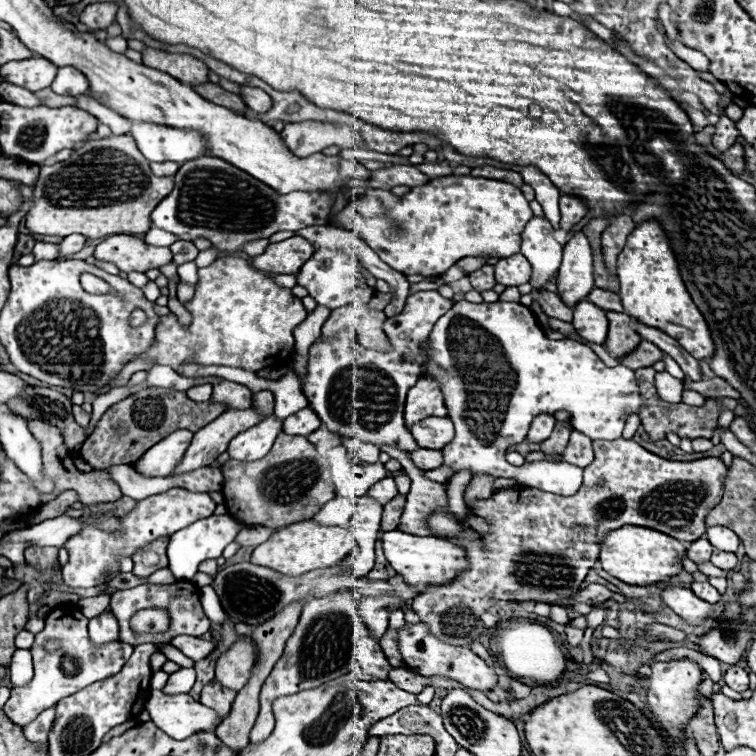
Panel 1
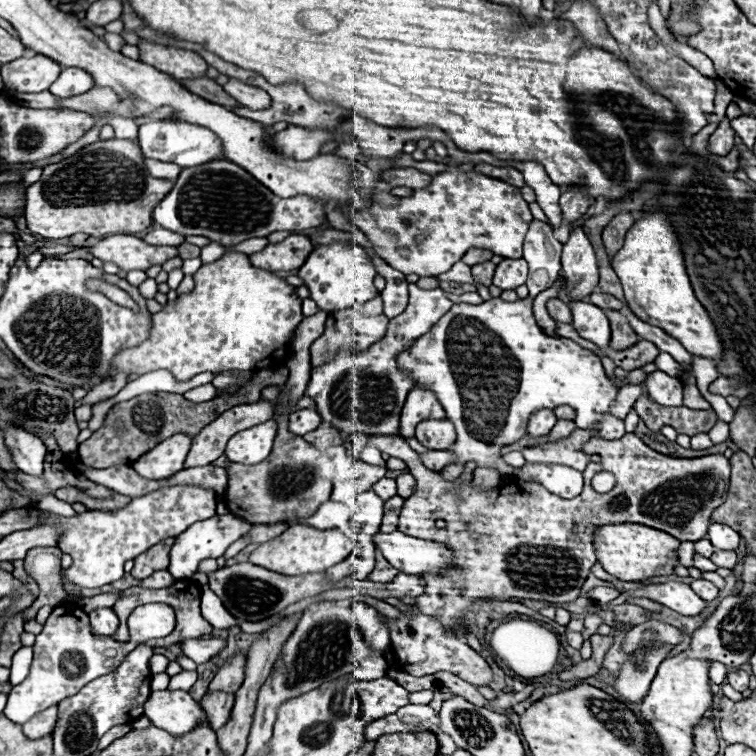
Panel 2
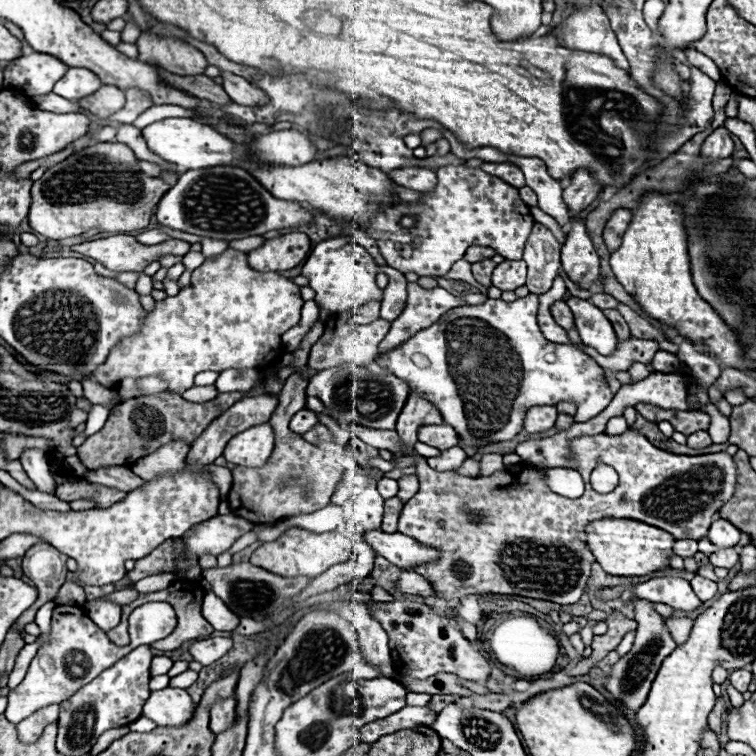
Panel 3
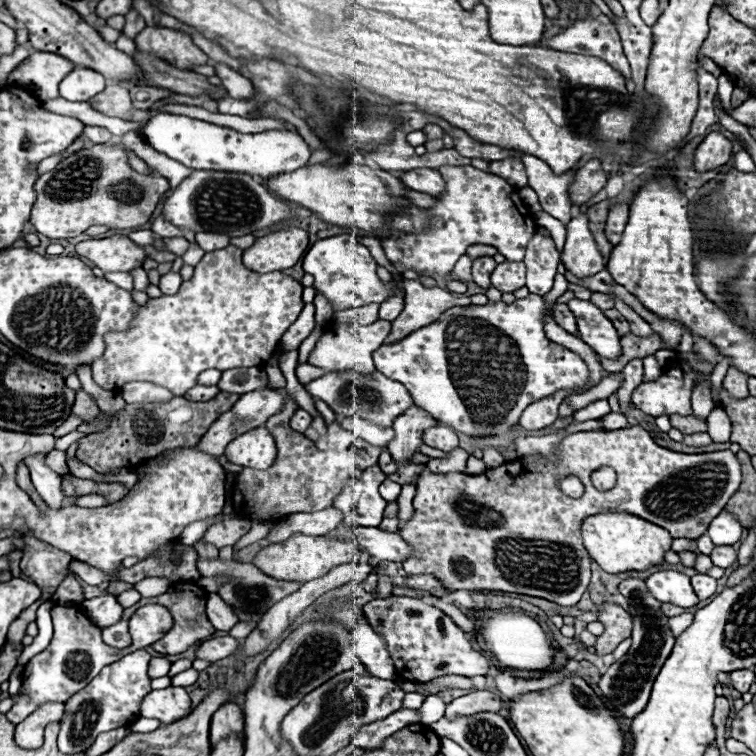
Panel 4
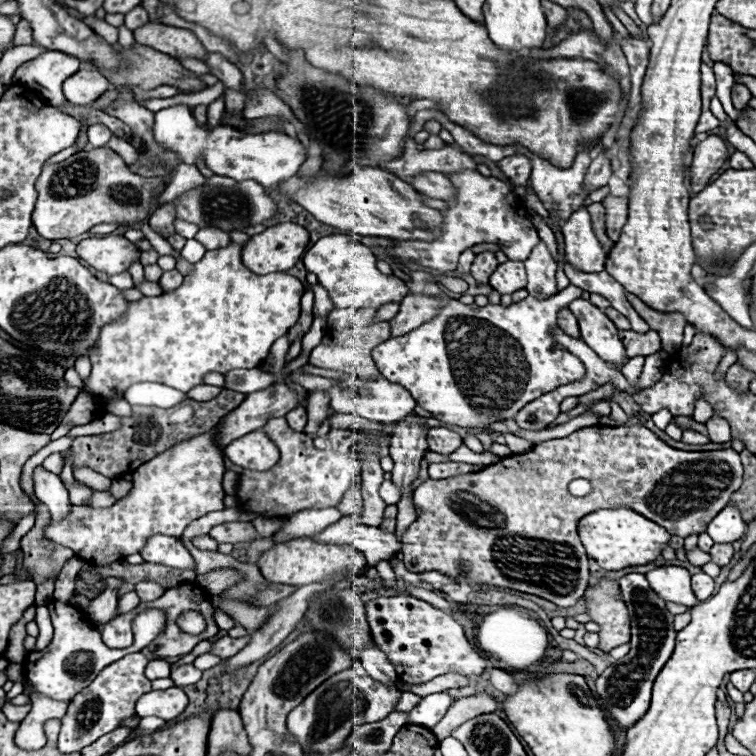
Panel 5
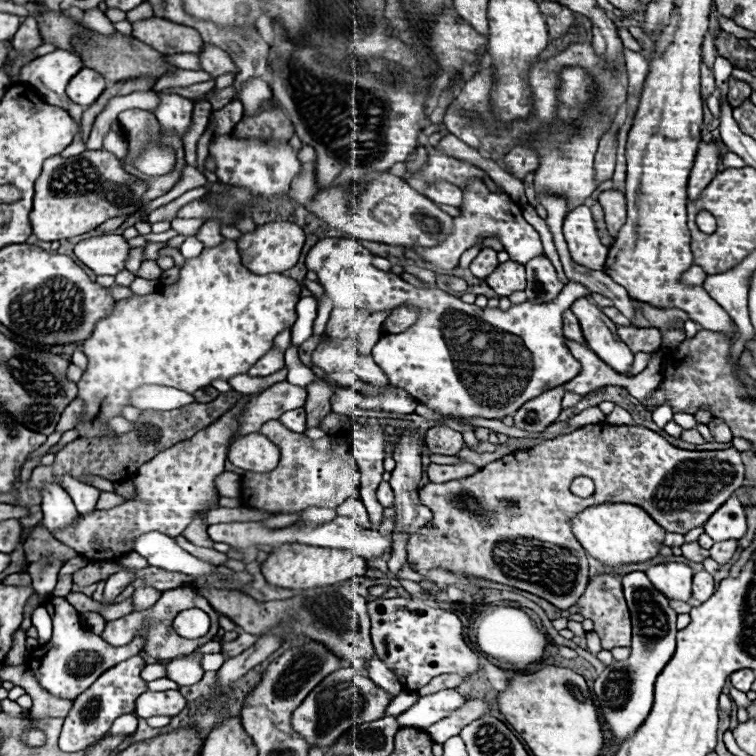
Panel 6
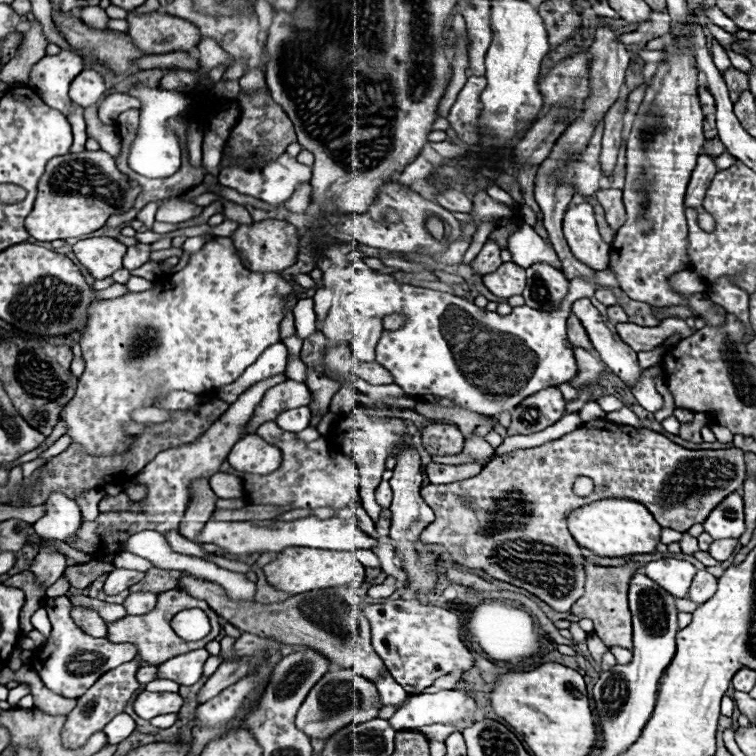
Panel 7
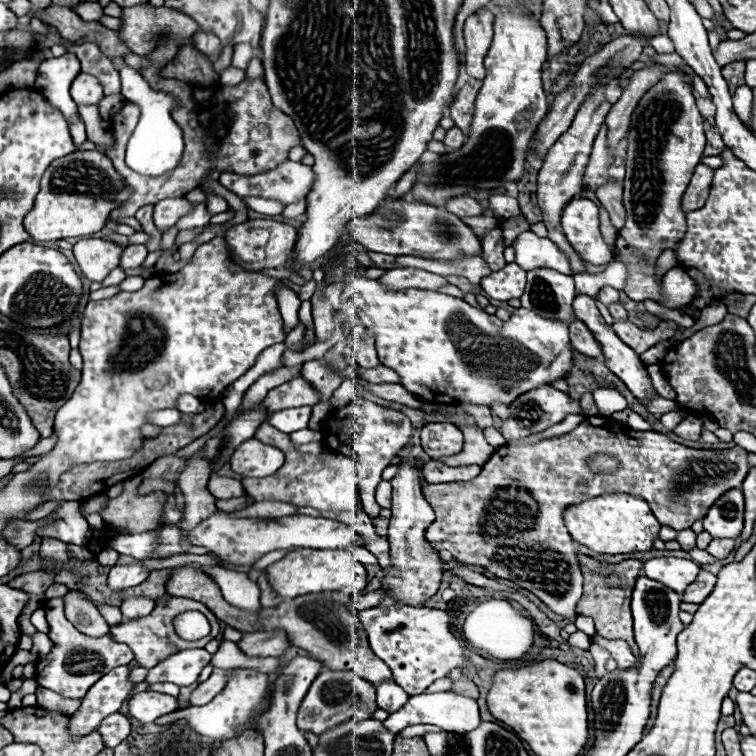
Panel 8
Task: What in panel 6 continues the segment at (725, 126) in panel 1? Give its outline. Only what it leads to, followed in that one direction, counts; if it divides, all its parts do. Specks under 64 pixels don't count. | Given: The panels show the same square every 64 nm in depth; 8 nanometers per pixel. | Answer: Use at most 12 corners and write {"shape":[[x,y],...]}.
{"shape":[[700,142],[688,178],[688,200],[694,202],[718,174],[722,154]]}

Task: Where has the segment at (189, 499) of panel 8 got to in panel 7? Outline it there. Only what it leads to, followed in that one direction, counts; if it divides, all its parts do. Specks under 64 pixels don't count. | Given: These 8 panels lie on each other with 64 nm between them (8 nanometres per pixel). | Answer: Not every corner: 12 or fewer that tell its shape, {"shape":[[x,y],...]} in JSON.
{"shape":[[206,478],[190,482],[190,506],[180,534],[196,534],[216,510],[216,494]]}

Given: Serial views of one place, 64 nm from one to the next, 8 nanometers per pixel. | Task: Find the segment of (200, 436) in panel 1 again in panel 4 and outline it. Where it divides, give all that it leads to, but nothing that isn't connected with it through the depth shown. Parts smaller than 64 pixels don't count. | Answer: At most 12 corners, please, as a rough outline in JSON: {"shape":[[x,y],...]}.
{"shape":[[284,390],[242,394],[200,440],[198,448],[222,456],[228,442],[264,426],[284,410]]}

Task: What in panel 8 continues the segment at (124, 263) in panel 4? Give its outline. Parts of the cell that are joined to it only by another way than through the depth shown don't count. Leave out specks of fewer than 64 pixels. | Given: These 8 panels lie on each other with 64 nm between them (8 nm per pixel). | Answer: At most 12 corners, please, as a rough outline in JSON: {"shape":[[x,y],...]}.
{"shape":[[102,238],[74,244],[90,282],[102,282],[120,264],[122,246]]}

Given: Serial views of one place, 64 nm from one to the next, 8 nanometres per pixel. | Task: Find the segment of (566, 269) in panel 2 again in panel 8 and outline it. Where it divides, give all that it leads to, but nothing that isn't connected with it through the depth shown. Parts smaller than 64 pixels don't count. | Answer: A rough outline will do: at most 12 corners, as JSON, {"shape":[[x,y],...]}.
{"shape":[[570,200],[562,228],[584,262],[614,258],[600,236],[598,206]]}

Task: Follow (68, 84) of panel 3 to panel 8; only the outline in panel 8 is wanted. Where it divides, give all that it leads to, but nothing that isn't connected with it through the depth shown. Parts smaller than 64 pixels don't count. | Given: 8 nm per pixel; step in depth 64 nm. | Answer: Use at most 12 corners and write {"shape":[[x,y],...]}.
{"shape":[[90,74],[72,82],[76,104],[98,104],[104,96],[100,82]]}

